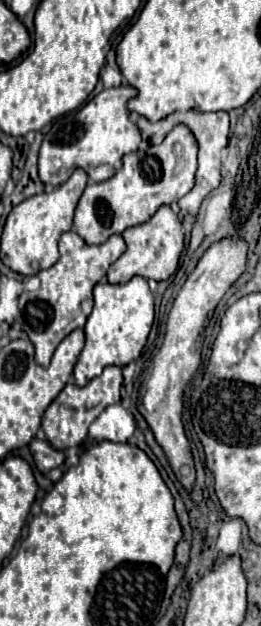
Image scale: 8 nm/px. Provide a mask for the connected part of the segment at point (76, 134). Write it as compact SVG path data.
M122 84L118 88L108 88L96 94L90 102L86 102L82 108L72 112L70 116L60 116L58 120L52 122L50 130L44 134L40 152L38 152L38 174L44 184L50 186L60 186L64 180L70 178L70 174L76 168L84 168L84 172L90 176L94 182L104 182L116 174L116 170L122 166L122 158L128 152L134 152L140 144L140 130L136 124L130 120L130 112L126 108L126 102L136 96L136 88L130 84Z

